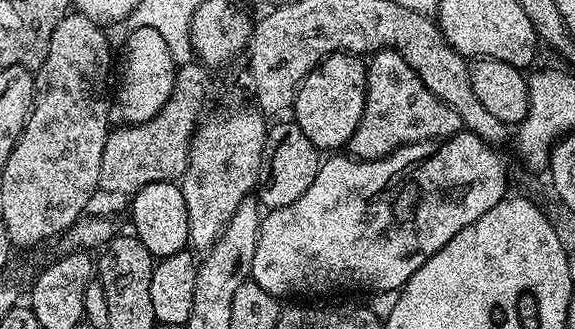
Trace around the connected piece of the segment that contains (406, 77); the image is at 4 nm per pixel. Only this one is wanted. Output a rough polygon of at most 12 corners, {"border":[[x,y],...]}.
{"border":[[395,49],[370,54],[361,123],[345,146],[376,161],[438,143],[461,115]]}

